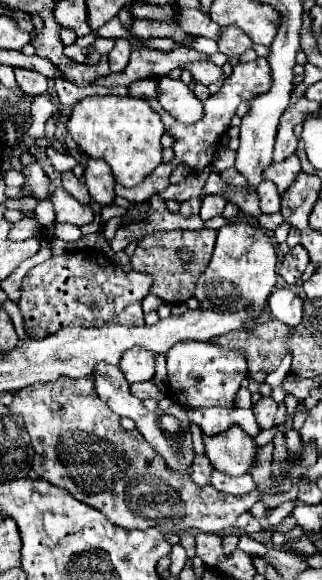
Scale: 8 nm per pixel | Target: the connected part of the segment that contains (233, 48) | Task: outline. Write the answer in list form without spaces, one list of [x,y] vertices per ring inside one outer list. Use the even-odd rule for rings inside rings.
[[[222,27],[218,35],[218,51],[226,57],[238,57],[244,51],[252,49],[254,43],[248,35],[240,33],[238,27]]]

